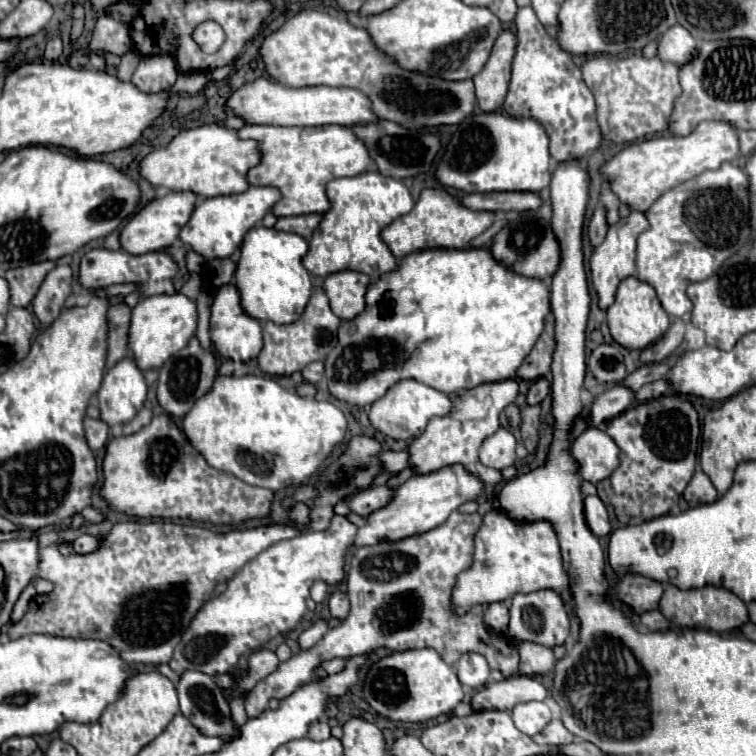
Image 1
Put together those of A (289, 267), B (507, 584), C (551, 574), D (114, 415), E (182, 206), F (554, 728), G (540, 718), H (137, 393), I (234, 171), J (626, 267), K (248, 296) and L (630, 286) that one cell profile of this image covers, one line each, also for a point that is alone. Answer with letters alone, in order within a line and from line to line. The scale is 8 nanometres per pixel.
A K
B C
D H
E
F
G
I
J
L

